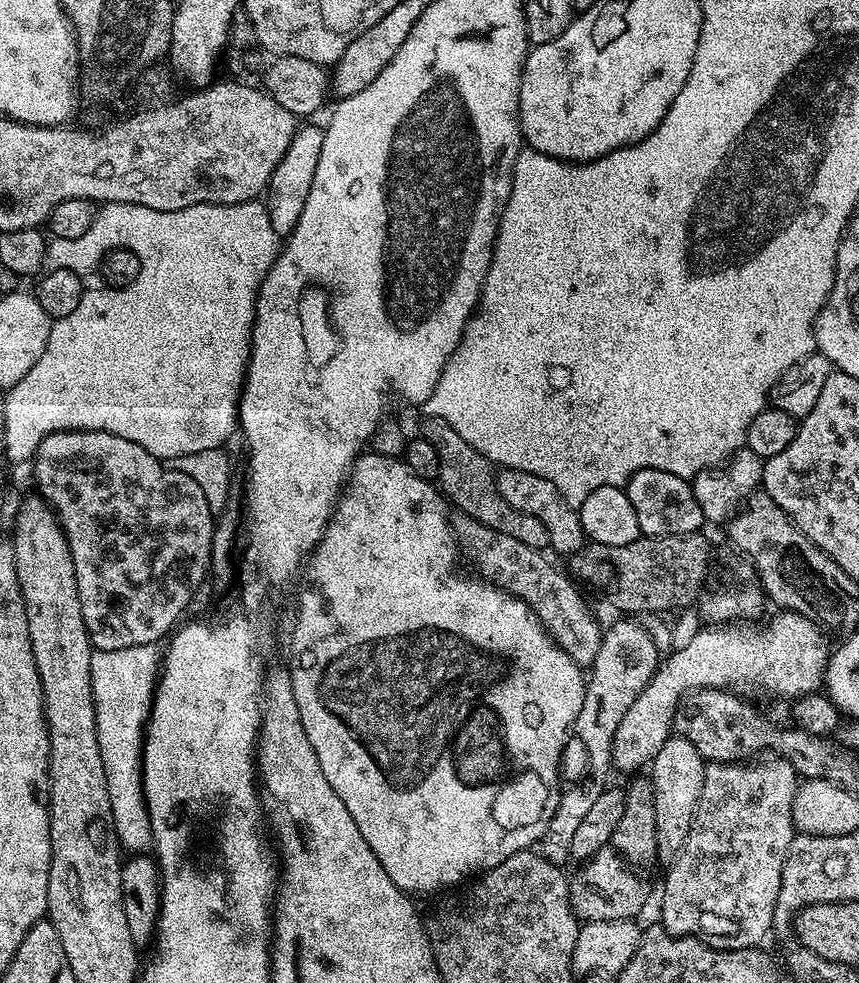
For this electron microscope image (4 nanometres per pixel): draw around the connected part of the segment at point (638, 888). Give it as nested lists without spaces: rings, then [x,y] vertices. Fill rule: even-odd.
[[[609,846],[598,850],[589,860],[579,865],[576,877],[571,877],[568,885],[568,897],[572,910],[577,917],[585,921],[610,922],[611,920],[631,920],[639,917],[644,903],[648,900],[648,888],[633,870],[624,857],[619,856],[616,849]]]

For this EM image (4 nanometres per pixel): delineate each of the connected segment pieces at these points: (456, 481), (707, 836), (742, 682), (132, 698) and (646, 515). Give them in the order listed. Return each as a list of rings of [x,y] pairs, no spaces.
[[[431,415],[425,420],[419,435],[426,442],[430,442],[430,446],[434,446],[434,450],[438,450],[439,491],[455,507],[457,504],[460,507],[457,509],[463,515],[482,522],[482,526],[490,526],[490,530],[510,534],[510,538],[518,538],[518,542],[523,542],[525,546],[541,550],[547,549],[550,541],[546,526],[542,526],[542,522],[538,522],[538,518],[514,510],[514,506],[510,506],[510,502],[506,502],[506,498],[502,498],[502,494],[498,494],[493,464],[482,454],[478,454],[478,450],[474,450],[470,446],[470,442],[466,442],[466,438],[462,438],[462,434],[458,434],[458,430],[454,430],[454,426],[450,426],[450,422]]]
[[[768,758],[765,764],[760,762],[733,762],[731,764],[709,763],[702,778],[702,794],[698,798],[698,806],[694,810],[694,818],[690,822],[690,834],[686,834],[686,842],[675,860],[667,865],[668,877],[664,880],[664,893],[660,896],[659,923],[672,936],[693,936],[706,942],[711,948],[722,950],[738,950],[739,948],[755,948],[763,945],[764,935],[773,931],[772,919],[774,906],[780,889],[780,875],[786,854],[790,850],[790,842],[794,835],[792,822],[792,799],[796,797],[798,777],[789,760]]]
[[[783,610],[775,613],[777,616],[769,618],[765,624],[756,624],[760,622],[720,622],[715,626],[704,626],[701,632],[696,632],[680,649],[677,650],[673,656],[663,657],[662,663],[657,667],[656,672],[650,678],[650,682],[645,688],[634,698],[631,702],[630,708],[626,710],[621,722],[618,723],[617,732],[614,734],[612,744],[612,765],[616,772],[628,772],[627,774],[636,774],[641,770],[647,769],[651,765],[652,759],[658,754],[658,750],[662,750],[664,743],[668,741],[669,736],[673,735],[674,729],[672,726],[672,719],[676,713],[676,707],[680,704],[681,700],[688,695],[689,692],[696,691],[697,688],[723,688],[731,690],[737,694],[748,694],[744,692],[761,692],[764,696],[781,696],[785,702],[791,701],[798,696],[805,696],[808,692],[817,691],[824,683],[824,674],[828,666],[828,658],[830,655],[830,647],[828,648],[828,640],[825,633],[822,631],[820,625],[810,622],[806,618],[802,618],[797,612],[785,612]]]
[[[143,644],[126,646],[126,650],[102,650],[94,656],[96,733],[102,766],[106,770],[112,829],[121,849],[132,854],[144,854],[152,848],[152,831],[140,766],[148,717],[152,714],[152,698],[156,694],[162,667],[162,652],[158,649],[156,644]]]
[[[643,468],[629,478],[626,491],[630,506],[634,506],[634,518],[638,518],[638,526],[645,536],[690,534],[705,527],[702,506],[698,506],[692,493],[692,485],[685,477],[675,476],[666,470]]]

